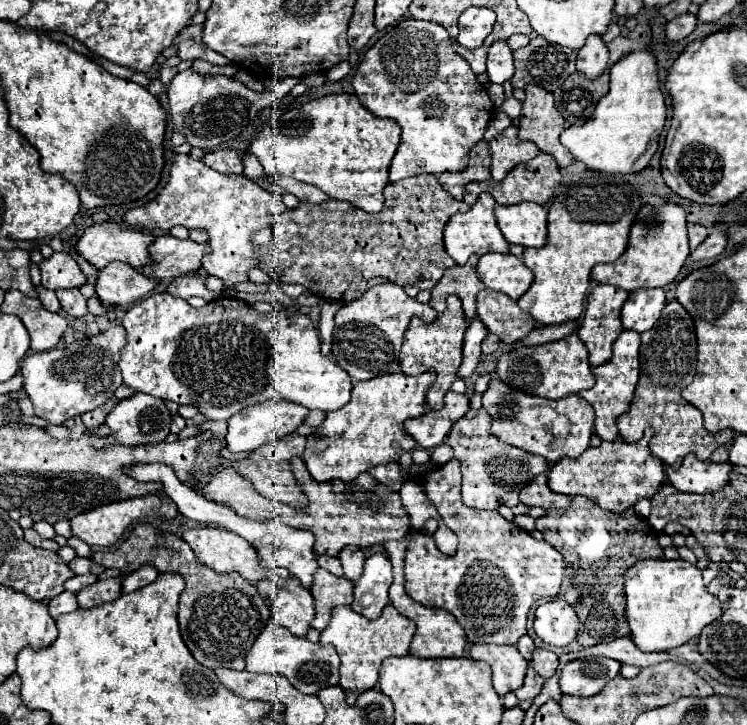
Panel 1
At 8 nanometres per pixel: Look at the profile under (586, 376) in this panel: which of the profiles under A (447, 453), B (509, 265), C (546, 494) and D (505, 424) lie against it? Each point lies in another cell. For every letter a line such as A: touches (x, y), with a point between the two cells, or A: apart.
A: apart
B: apart
C: apart
D: touches (532, 393)

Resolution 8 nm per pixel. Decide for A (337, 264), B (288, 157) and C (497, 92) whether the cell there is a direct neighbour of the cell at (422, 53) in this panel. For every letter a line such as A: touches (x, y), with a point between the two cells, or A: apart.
A: touches (413, 175)
B: touches (382, 117)
C: touches (490, 98)

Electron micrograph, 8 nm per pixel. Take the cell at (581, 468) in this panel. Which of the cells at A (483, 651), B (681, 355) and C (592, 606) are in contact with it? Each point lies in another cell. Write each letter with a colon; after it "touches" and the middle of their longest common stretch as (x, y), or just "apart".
A: apart
B: touches (648, 445)
C: touches (600, 505)

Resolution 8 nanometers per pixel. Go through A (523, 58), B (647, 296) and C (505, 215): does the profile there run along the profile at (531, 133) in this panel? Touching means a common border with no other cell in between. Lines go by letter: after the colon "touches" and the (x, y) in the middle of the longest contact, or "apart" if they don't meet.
A: touches (539, 87)
B: apart
C: apart

